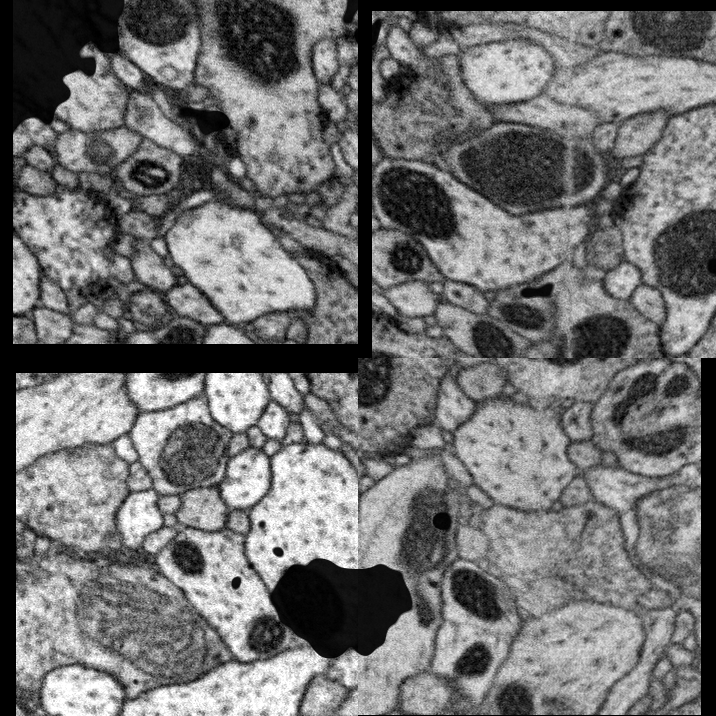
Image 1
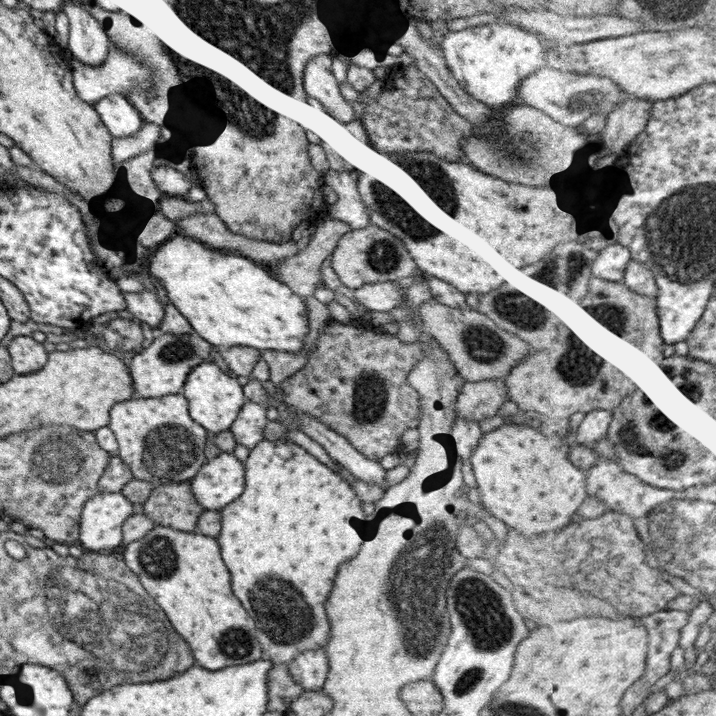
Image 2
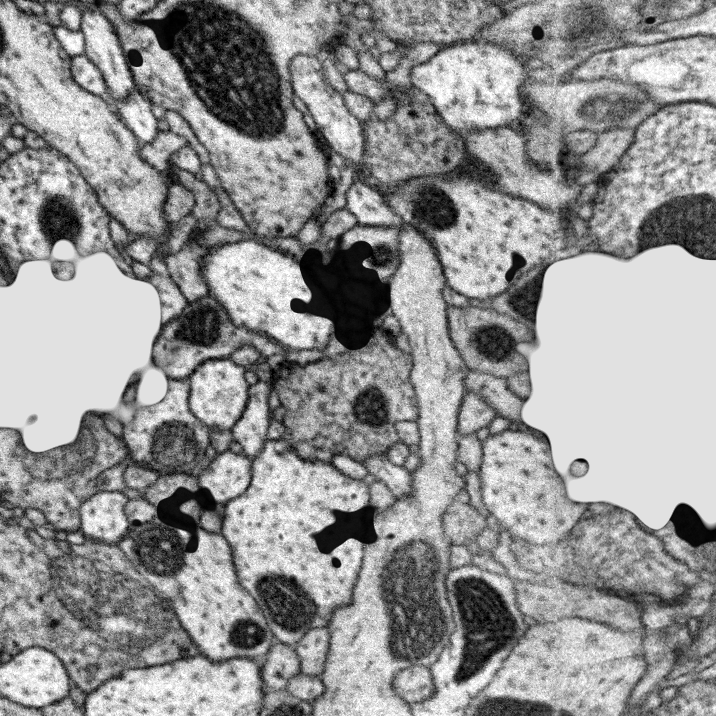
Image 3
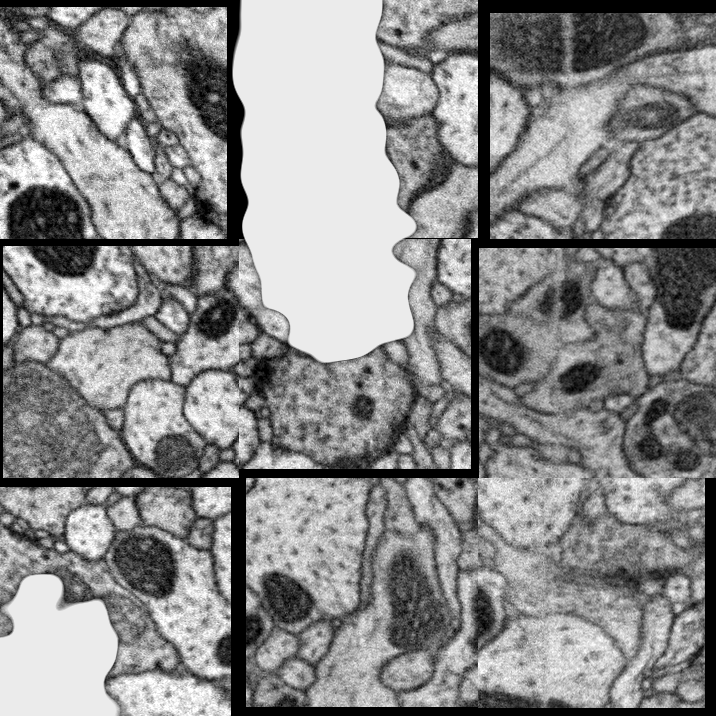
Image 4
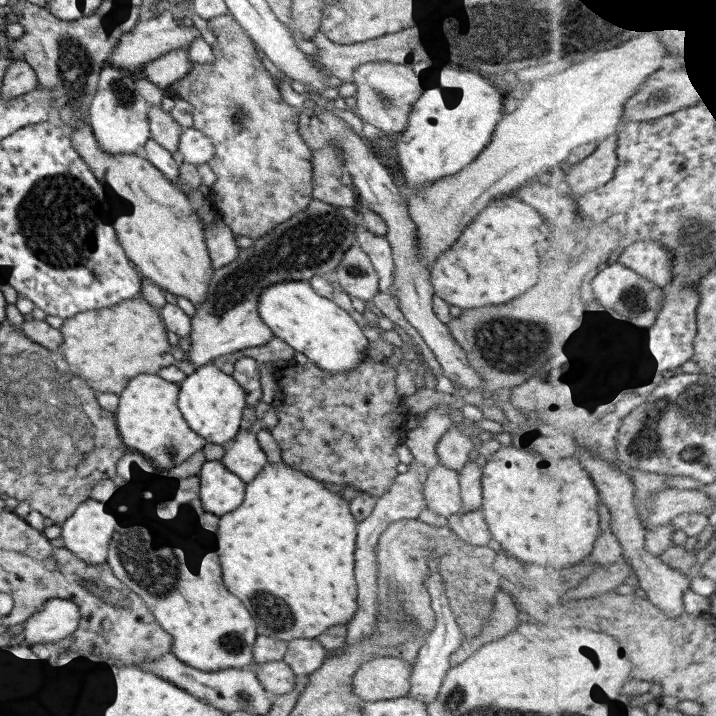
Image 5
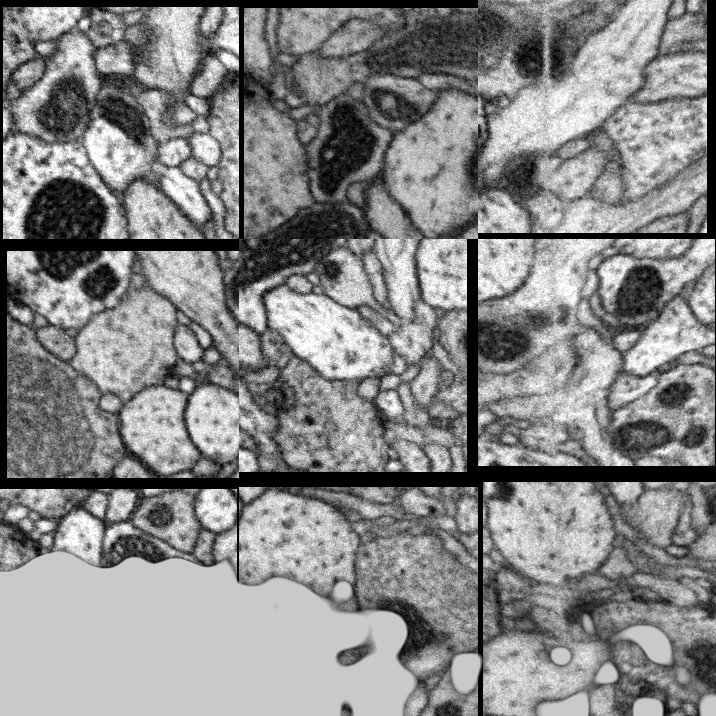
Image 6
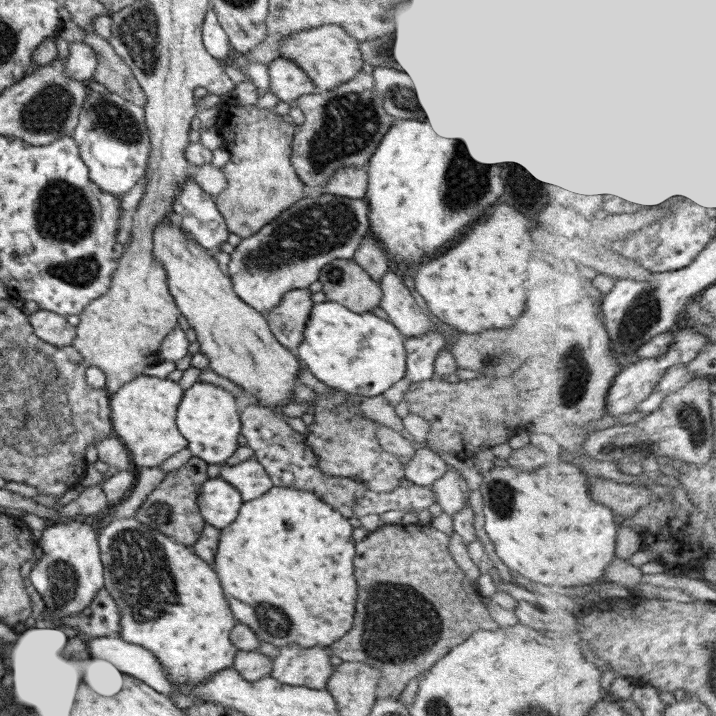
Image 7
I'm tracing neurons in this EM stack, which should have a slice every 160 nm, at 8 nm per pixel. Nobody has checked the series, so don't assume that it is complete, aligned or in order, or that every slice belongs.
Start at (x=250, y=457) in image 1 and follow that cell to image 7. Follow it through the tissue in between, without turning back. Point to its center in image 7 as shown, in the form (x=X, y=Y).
(x=219, y=503)

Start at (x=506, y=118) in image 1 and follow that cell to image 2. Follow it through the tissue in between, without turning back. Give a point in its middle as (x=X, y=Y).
(x=567, y=97)

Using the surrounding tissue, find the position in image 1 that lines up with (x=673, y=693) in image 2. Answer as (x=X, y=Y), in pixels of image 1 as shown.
(x=660, y=687)

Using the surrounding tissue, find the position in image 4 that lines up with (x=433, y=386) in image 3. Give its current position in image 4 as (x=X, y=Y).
(x=426, y=378)

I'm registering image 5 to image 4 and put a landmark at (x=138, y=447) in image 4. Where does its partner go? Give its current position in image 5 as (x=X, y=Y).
(x=135, y=440)

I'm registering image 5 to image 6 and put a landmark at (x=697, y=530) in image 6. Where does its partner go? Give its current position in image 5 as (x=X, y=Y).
(x=691, y=525)

